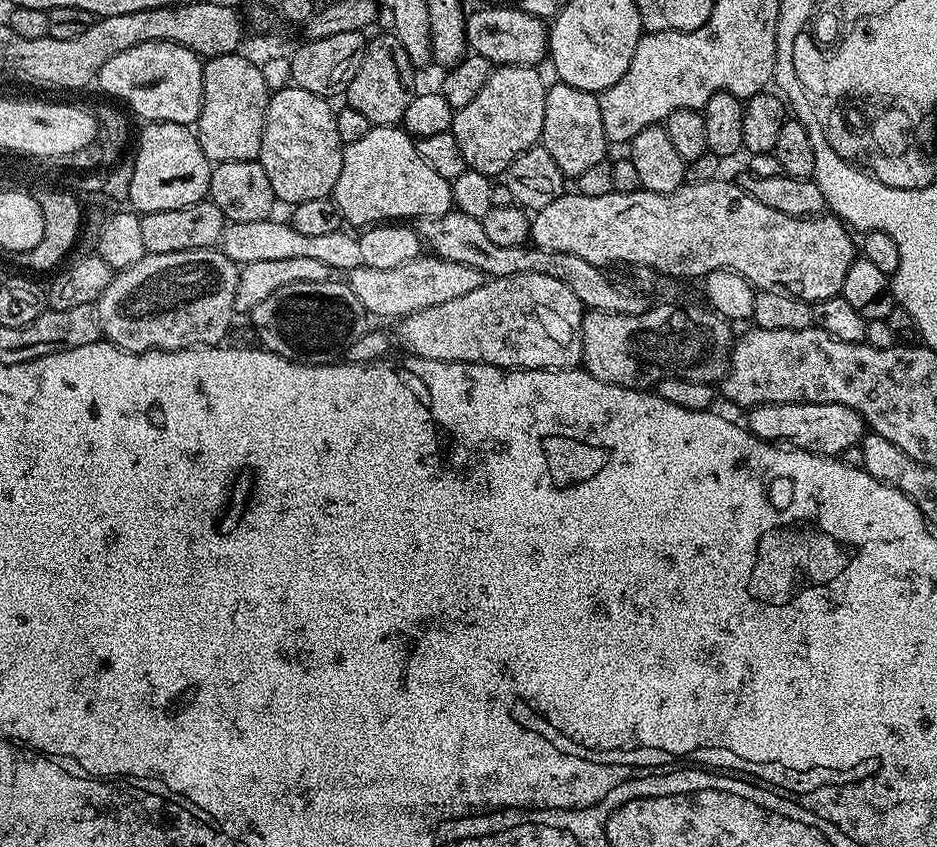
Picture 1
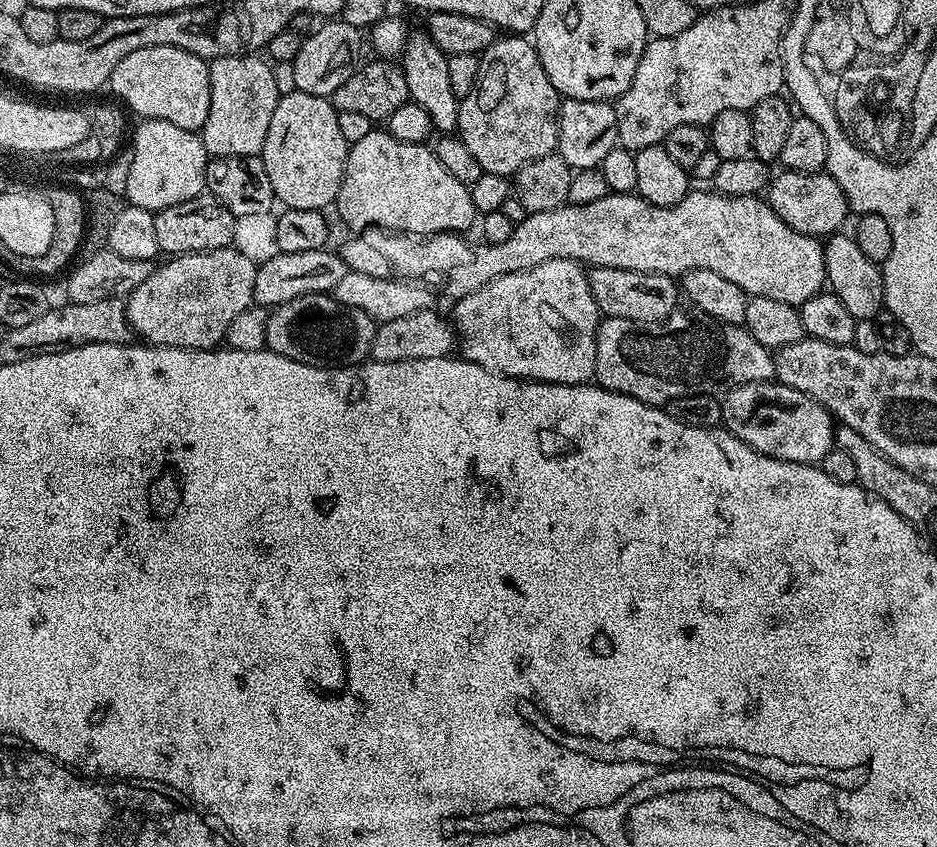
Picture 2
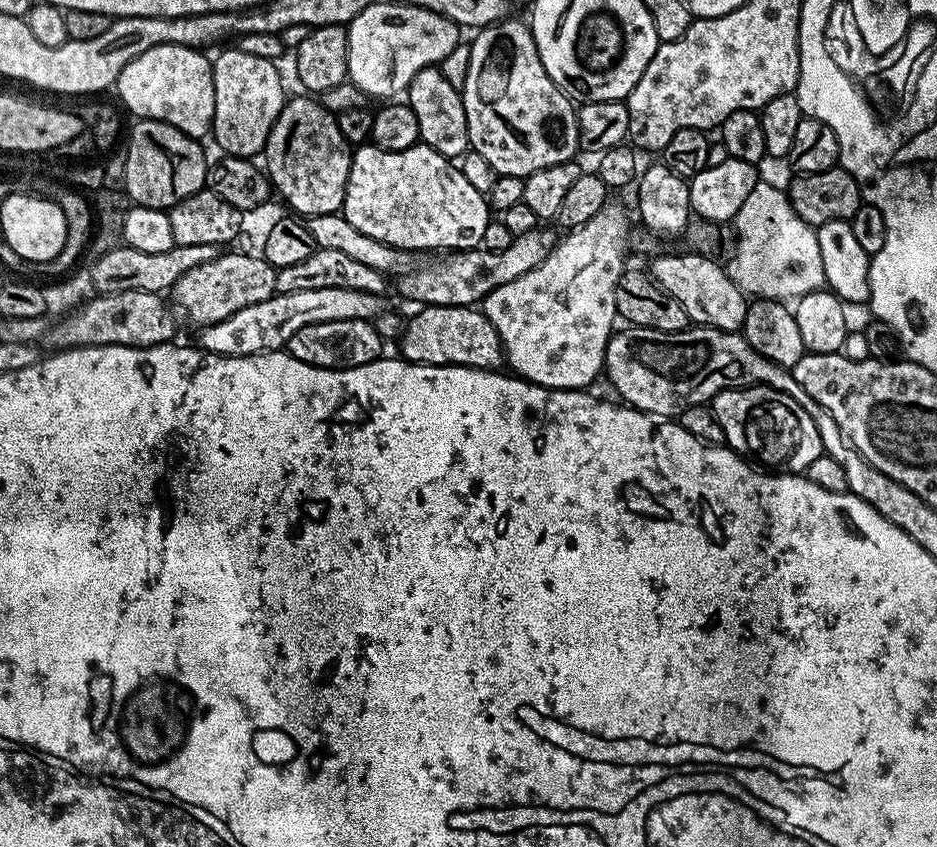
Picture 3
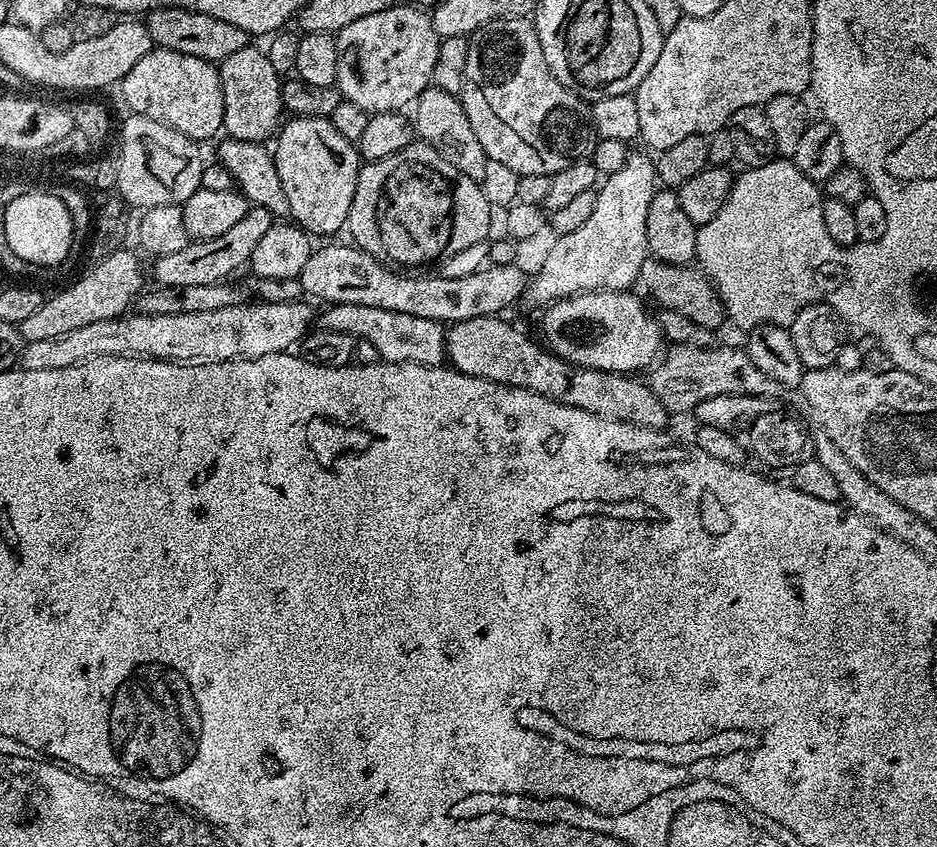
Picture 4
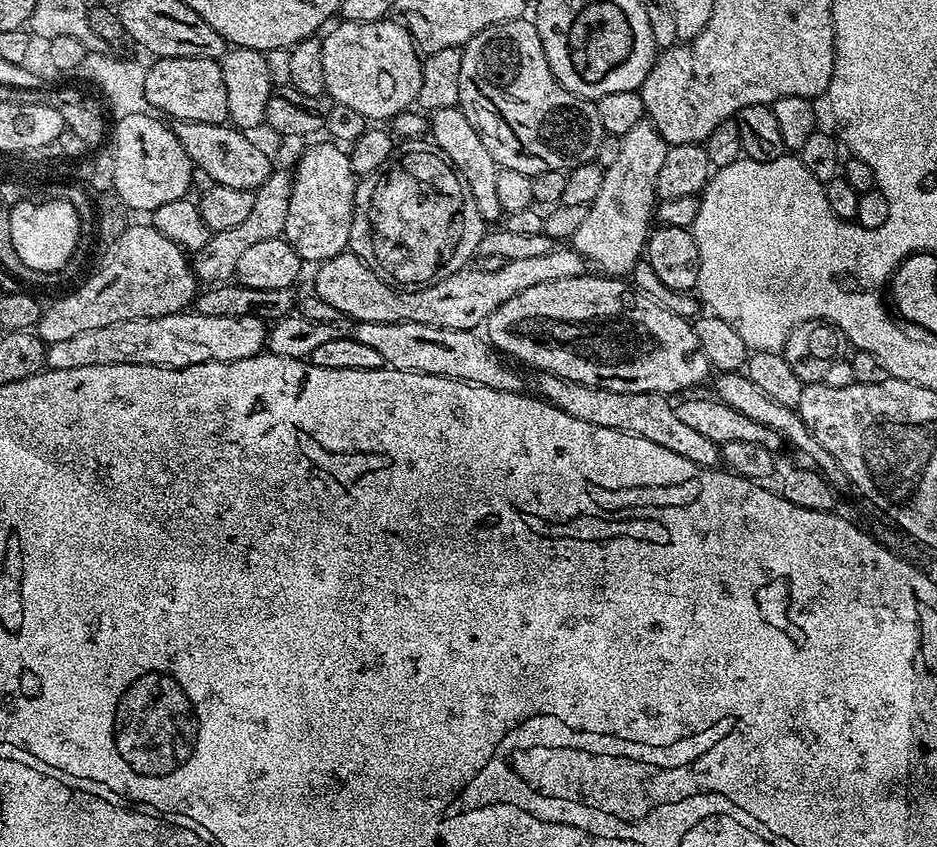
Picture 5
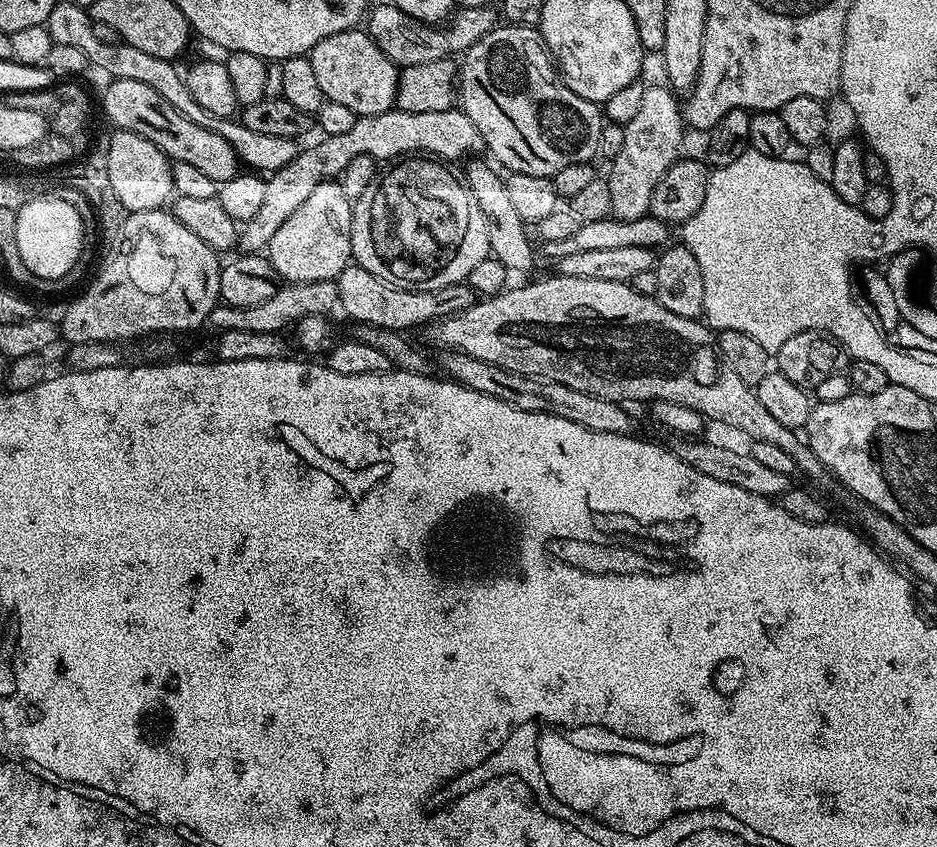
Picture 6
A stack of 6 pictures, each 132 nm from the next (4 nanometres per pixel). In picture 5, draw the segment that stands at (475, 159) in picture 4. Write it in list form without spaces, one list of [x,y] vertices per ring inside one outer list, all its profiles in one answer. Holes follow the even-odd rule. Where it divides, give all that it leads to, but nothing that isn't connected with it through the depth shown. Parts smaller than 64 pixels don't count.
[[[460,107],[447,108],[431,113],[430,116],[430,137],[431,143],[435,145],[441,156],[460,173],[460,179],[470,190],[474,202],[478,206],[478,214],[486,222],[492,222],[502,216],[500,203],[498,202],[497,179],[500,173],[500,165],[486,150],[482,138],[478,138],[478,130],[470,126],[470,118]]]

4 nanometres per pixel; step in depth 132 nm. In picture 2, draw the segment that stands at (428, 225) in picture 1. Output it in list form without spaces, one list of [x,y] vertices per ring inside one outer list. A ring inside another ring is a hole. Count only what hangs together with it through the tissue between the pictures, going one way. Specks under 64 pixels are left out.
[[[595,266],[589,267],[587,273],[594,300],[604,316],[626,318],[630,322],[639,324],[657,324],[672,312],[677,311],[678,284],[671,276],[663,276],[657,272]]]

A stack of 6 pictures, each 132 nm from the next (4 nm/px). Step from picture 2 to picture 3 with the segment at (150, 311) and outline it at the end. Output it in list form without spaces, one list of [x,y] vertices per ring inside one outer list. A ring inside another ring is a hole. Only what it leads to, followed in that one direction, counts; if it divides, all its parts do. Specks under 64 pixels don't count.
[[[234,250],[225,256],[217,254],[210,262],[194,266],[194,270],[186,270],[170,289],[170,296],[175,307],[183,315],[185,312],[196,326],[213,324],[230,318],[230,314],[238,314],[238,310],[246,310],[246,306],[254,306],[254,302],[266,302],[266,298],[276,295],[276,273],[277,269],[266,263],[264,257],[250,257],[245,251]]]

